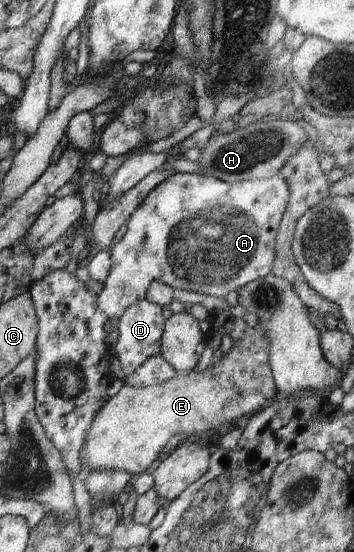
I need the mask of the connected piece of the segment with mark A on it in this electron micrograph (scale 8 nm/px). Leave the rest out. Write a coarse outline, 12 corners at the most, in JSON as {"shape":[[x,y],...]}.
{"shape":[[174,173],[109,248],[108,318],[154,280],[226,297],[274,268],[282,174]]}

